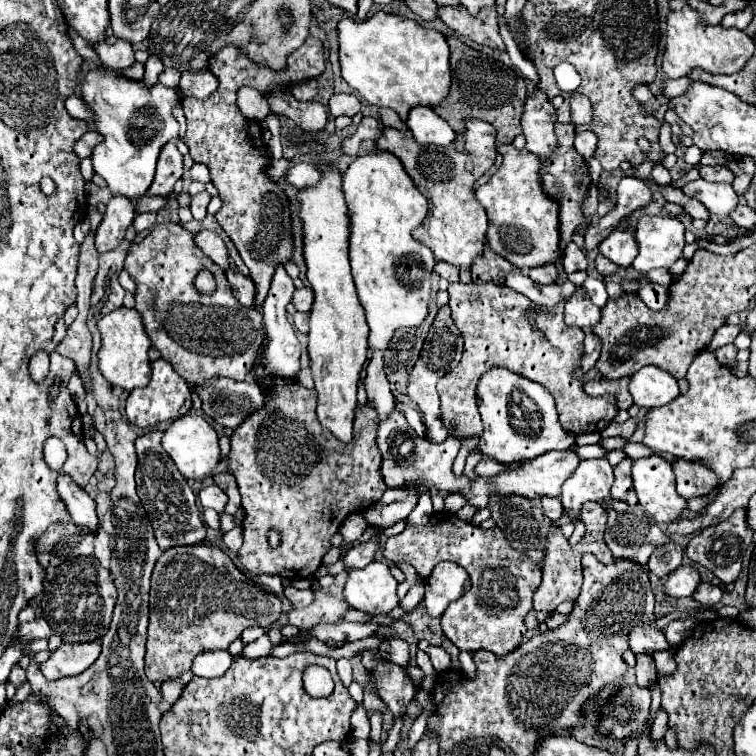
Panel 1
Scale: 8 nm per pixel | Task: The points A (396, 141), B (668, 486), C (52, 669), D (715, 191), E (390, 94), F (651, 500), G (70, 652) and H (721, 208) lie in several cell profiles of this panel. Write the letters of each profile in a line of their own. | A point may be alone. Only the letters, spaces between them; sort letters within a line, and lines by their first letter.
A
B F
C G
D H
E

